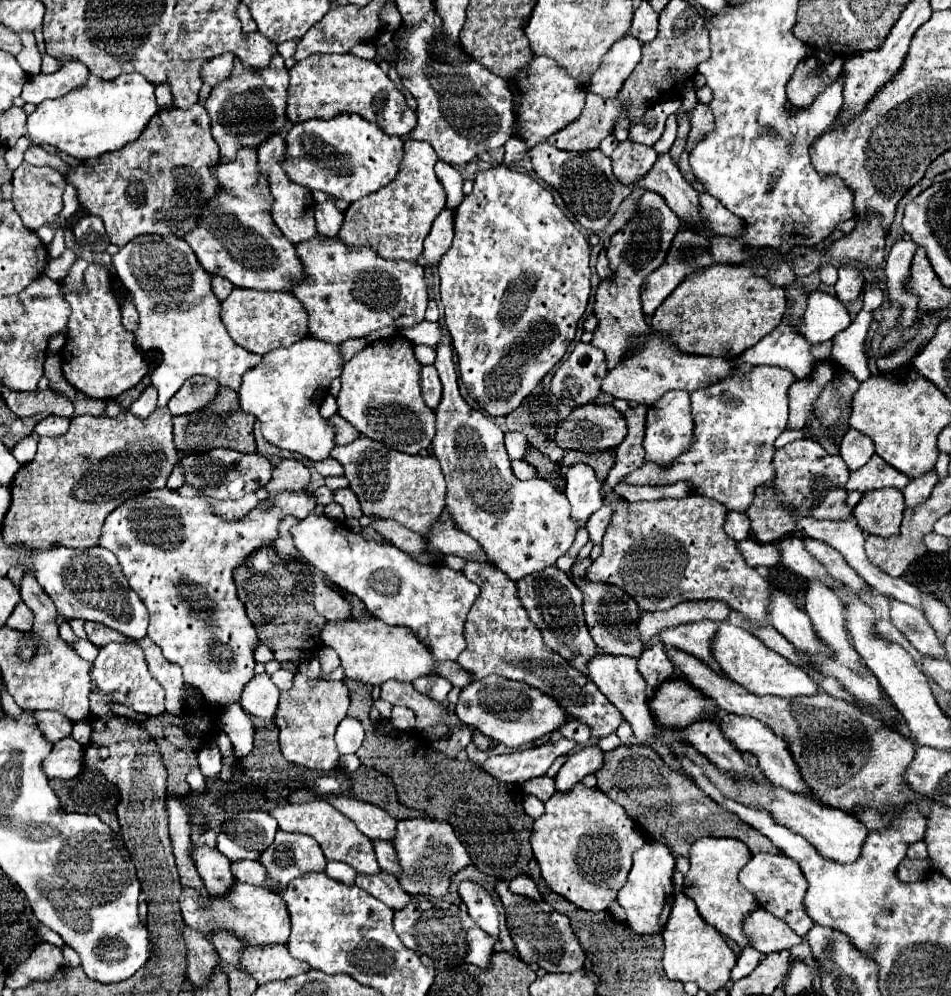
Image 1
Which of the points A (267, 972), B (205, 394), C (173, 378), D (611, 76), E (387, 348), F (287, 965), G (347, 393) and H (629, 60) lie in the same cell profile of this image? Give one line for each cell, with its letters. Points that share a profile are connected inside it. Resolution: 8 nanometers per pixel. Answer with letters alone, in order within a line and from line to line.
A F
B
C
D H
E G

